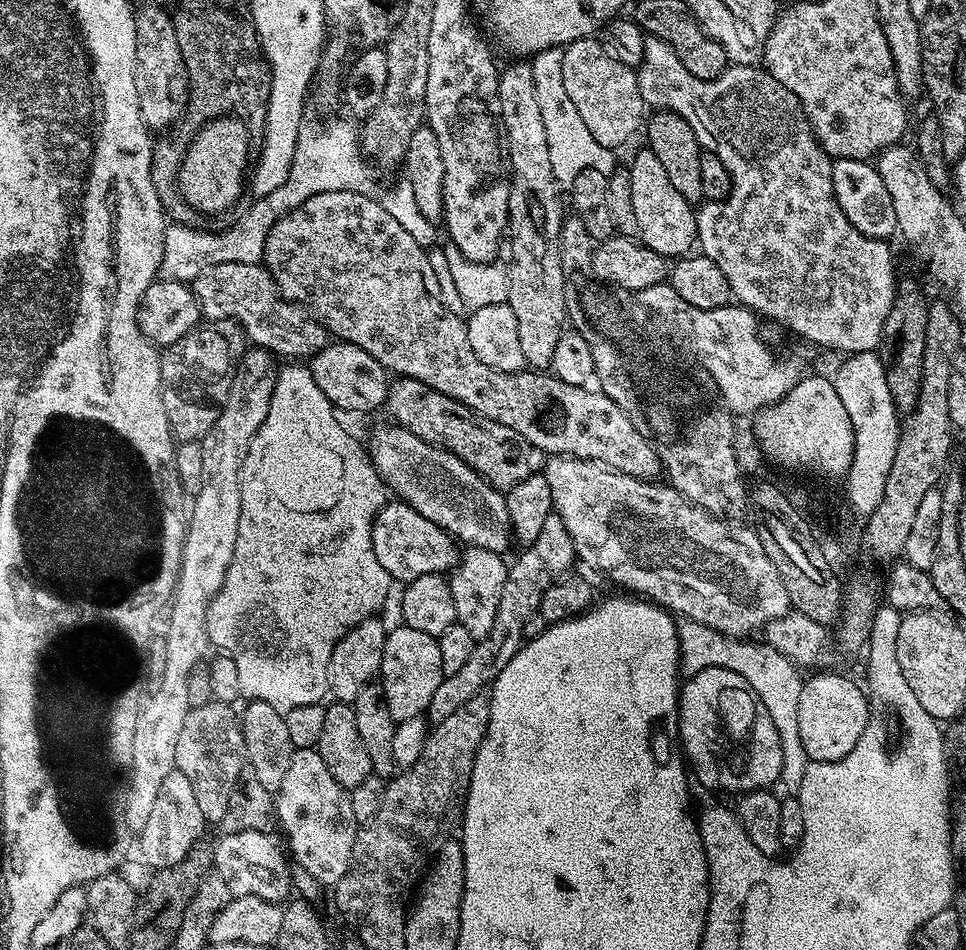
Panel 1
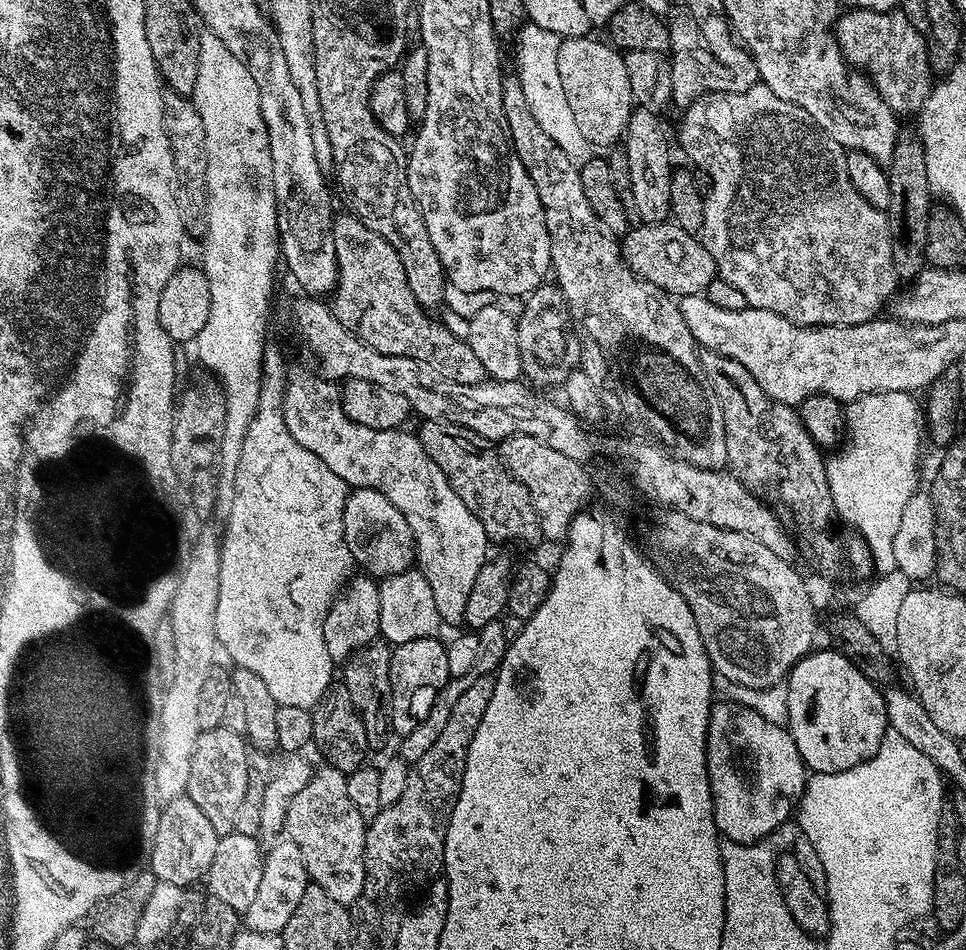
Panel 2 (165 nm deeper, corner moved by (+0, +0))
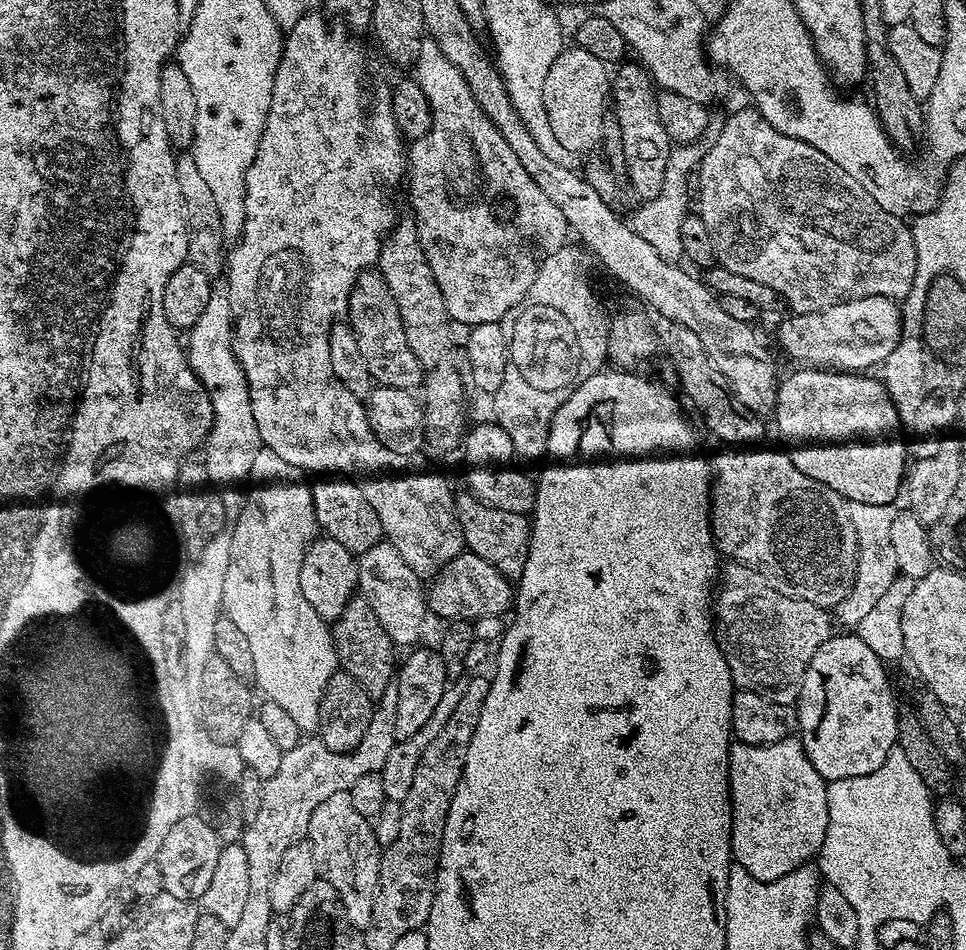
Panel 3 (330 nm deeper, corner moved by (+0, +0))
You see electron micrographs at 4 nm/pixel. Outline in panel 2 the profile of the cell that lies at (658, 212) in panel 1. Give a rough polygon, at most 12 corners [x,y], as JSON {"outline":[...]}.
{"outline":[[637,107],[622,137],[646,224],[672,211],[674,163],[657,113]]}

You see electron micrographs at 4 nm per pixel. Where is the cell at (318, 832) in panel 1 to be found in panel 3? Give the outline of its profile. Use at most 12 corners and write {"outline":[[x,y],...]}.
{"outline":[[349,791],[310,814],[317,877],[368,928],[382,846]]}

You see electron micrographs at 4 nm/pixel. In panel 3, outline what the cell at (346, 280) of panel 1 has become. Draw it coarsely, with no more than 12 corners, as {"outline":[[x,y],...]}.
{"outline":[[378,271],[361,272],[346,320],[372,379],[416,390],[423,368]]}

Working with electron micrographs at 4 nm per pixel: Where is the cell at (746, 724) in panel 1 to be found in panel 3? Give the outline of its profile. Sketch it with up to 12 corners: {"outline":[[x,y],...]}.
{"outline":[[799,739],[728,749],[732,858],[819,857],[828,784]]}

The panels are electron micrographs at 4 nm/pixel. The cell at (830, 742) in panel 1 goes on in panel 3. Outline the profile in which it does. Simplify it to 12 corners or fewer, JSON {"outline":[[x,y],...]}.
{"outline":[[833,634],[794,705],[826,782],[870,774],[897,747],[885,661]]}

